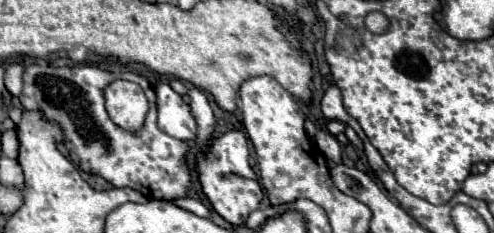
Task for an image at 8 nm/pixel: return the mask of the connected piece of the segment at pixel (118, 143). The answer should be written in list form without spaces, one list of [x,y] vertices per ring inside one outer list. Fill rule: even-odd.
[[[30,65],[24,71],[24,89],[20,95],[20,103],[24,105],[24,109],[28,111],[42,111],[44,119],[50,123],[60,125],[62,133],[64,133],[64,147],[70,153],[70,159],[86,173],[94,173],[104,177],[108,183],[112,183],[114,187],[132,187],[136,191],[140,191],[144,197],[148,199],[164,199],[164,201],[174,201],[174,199],[184,199],[188,195],[188,189],[192,185],[192,171],[188,167],[188,153],[190,153],[190,145],[186,141],[174,139],[170,135],[166,135],[164,131],[158,129],[156,125],[156,95],[154,95],[154,87],[150,85],[150,81],[142,75],[136,75],[132,71],[106,71],[100,69],[96,65],[64,65],[64,67],[56,67],[56,65]],[[116,79],[126,79],[132,83],[138,83],[142,87],[142,91],[148,97],[150,109],[146,113],[144,125],[140,131],[126,131],[122,127],[118,127],[108,115],[106,115],[106,107],[104,107],[104,89],[106,85],[110,85]]]

